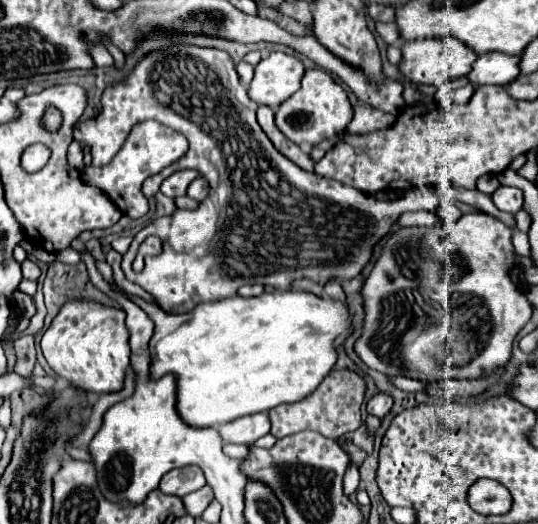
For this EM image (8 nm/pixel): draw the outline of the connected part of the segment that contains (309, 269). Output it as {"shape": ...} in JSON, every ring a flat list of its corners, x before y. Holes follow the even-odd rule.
{"shape":[[170,45,166,49,158,49,142,57,136,67,118,83,108,85,102,93,102,111,88,121,78,121,74,126,74,140,88,145,92,155,92,165,102,167,107,165,123,145,128,131,134,125,146,119,156,119,174,131,182,133,190,141,188,153,162,169,148,179,142,185,142,191,148,198,154,196,164,179,180,171,180,169,194,169,198,171,210,185,210,195,200,203,196,210,178,209,170,216,160,217,146,225,140,233,136,233,128,253,122,259,122,271,126,279,134,281,142,289,146,289,150,295,156,297,158,305,166,313,188,313,202,301,214,301,220,297,234,297,238,287,246,283,260,283,270,285,276,291,290,291,292,283,296,279,310,279,314,283,326,285,328,281,338,279,354,279,360,275,364,265,370,263,374,247,380,243,382,237,386,237,392,231,392,225,398,221,398,217,406,211,436,211,438,209,438,197,430,191,418,191,410,189,404,197,394,201,380,201,374,195,362,193,354,187,342,185,334,179,320,177,316,173,308,173,304,169,298,169,290,159,282,157,270,145,270,139,266,133,262,133,262,127,256,121,256,103,250,101,246,87,242,87,240,77,234,69,234,63,230,55,222,49,214,47,198,47,198,45],[232,143,238,143,234,149],[230,147,232,151,240,151,246,155,246,181,240,181,234,177,234,185,229,178,227,165,232,165,232,155,225,159,224,149],[266,173,274,173,276,181,268,181],[156,235,162,239,164,251,158,257,146,259,146,267,142,273,132,271,132,261,136,257,136,251,140,243]]}

